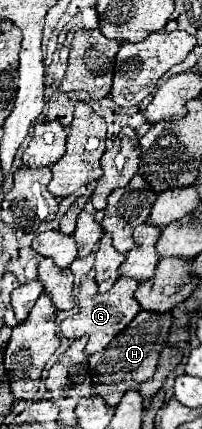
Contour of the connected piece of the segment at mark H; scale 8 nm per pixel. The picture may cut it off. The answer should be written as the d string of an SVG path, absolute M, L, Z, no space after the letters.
M141 310L135 316L135 320L117 336L113 346L109 346L103 352L97 352L89 358L89 368L91 368L93 382L95 382L93 388L99 396L103 396L107 400L109 406L115 408L127 390L141 386L143 382L147 382L153 376L159 354L161 354L163 346L167 344L171 322L173 322L173 318L169 312L159 314L159 312Z

